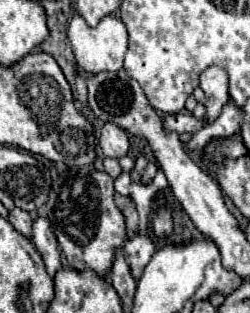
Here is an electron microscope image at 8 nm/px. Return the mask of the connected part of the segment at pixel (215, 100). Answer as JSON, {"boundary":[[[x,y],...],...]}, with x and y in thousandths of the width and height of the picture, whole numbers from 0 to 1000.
{"boundary":[[[832,214],[808,240],[800,240],[800,278],[824,297],[824,367],[840,387],[856,387],[896,329],[920,316],[912,304],[912,233],[888,214]]]}

